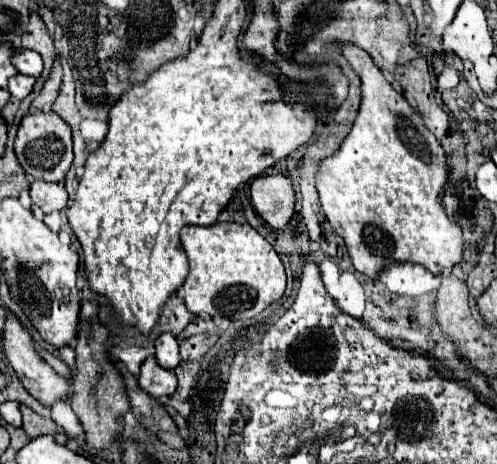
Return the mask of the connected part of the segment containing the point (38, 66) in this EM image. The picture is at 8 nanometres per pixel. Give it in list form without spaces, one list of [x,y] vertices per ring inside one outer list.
[[[26,48],[16,50],[12,56],[12,64],[20,74],[26,74],[26,76],[38,78],[42,74],[42,58],[34,50],[26,50]]]

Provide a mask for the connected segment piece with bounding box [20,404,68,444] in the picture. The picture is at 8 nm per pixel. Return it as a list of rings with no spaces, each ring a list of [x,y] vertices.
[[[24,404],[20,406],[20,410],[22,410],[22,416],[24,416],[24,424],[22,424],[22,428],[24,428],[24,432],[30,436],[32,432],[36,432],[36,436],[44,436],[44,434],[50,434],[50,436],[54,436],[56,438],[56,442],[58,444],[66,444],[68,442],[68,438],[66,438],[66,434],[64,434],[64,430],[54,422],[54,420],[50,420],[50,418],[42,418],[42,416],[28,416],[28,420],[26,420],[26,414],[34,414],[30,408],[26,408]]]

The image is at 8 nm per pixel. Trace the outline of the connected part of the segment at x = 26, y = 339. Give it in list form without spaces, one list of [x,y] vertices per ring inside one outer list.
[[[8,314],[8,322],[6,322],[6,328],[4,328],[4,346],[6,346],[6,356],[14,368],[14,372],[18,374],[20,382],[24,384],[24,388],[28,390],[30,396],[34,396],[38,402],[42,402],[42,406],[48,406],[52,408],[54,402],[60,402],[60,400],[68,400],[70,398],[70,382],[60,378],[40,356],[38,352],[34,350],[34,344],[30,340],[30,334],[18,324],[16,316],[14,314]]]

